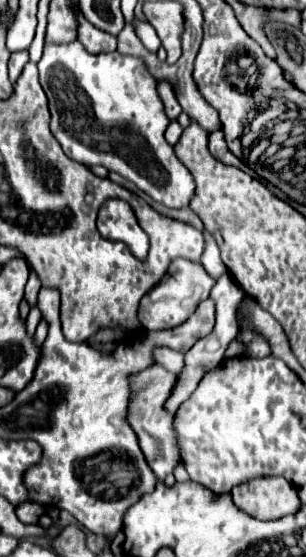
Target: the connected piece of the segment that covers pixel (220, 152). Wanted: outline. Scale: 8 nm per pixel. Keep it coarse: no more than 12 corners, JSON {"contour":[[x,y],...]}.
{"contour":[[222,131],[210,133],[210,153],[226,165],[236,165]]}

